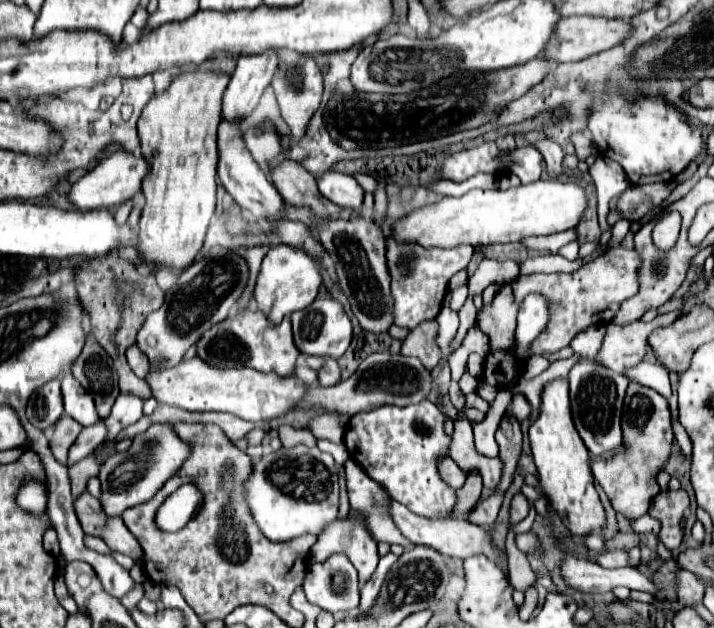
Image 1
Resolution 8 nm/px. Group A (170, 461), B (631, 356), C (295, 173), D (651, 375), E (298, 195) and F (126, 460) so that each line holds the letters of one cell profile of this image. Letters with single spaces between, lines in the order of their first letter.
A F
B
C E
D

